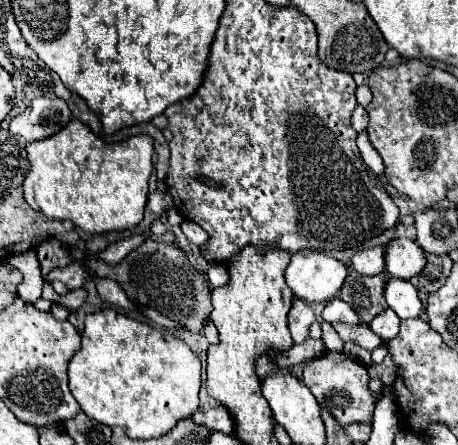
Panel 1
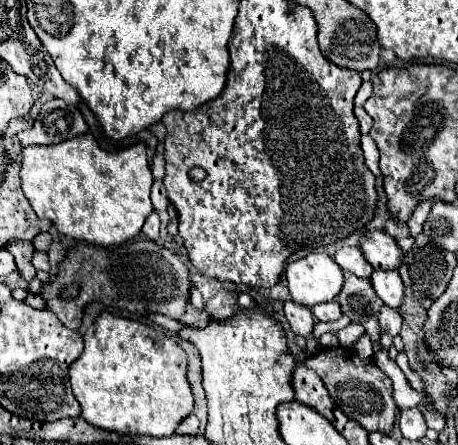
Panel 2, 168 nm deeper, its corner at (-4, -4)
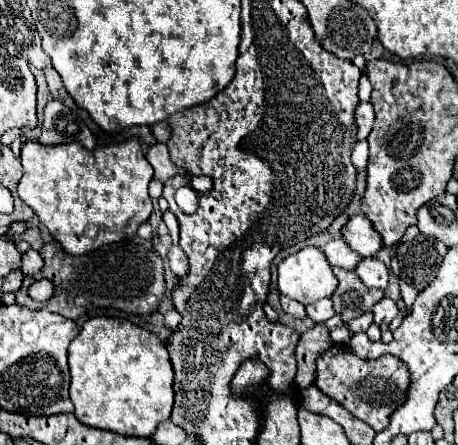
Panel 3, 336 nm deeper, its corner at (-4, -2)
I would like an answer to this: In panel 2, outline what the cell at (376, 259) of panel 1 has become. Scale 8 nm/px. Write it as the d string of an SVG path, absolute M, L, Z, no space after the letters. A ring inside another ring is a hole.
M344 247L334 255L334 261L344 269L344 271L352 271L356 277L360 279L370 279L372 275L372 265L366 261L364 253L360 247Z

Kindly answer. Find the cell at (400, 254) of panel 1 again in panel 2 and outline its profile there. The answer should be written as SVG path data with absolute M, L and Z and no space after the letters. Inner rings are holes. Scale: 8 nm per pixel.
M370 231L368 235L362 235L360 249L364 251L364 257L370 261L370 265L380 271L398 269L404 259L404 251L386 231Z

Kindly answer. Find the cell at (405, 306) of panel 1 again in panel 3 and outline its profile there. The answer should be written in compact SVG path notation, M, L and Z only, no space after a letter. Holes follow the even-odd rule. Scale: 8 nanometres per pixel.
M364 257L364 259L360 259L356 269L354 269L354 273L360 277L360 281L366 287L386 289L386 285L388 285L388 269L376 257Z

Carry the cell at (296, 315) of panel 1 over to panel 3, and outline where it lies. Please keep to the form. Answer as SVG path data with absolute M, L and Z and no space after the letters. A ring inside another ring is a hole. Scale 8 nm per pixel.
M280 295L280 307L282 307L284 313L288 313L288 315L292 315L292 317L298 317L298 319L304 319L304 317L306 317L304 305L298 303L298 301L294 301L294 299L290 299L290 297Z

